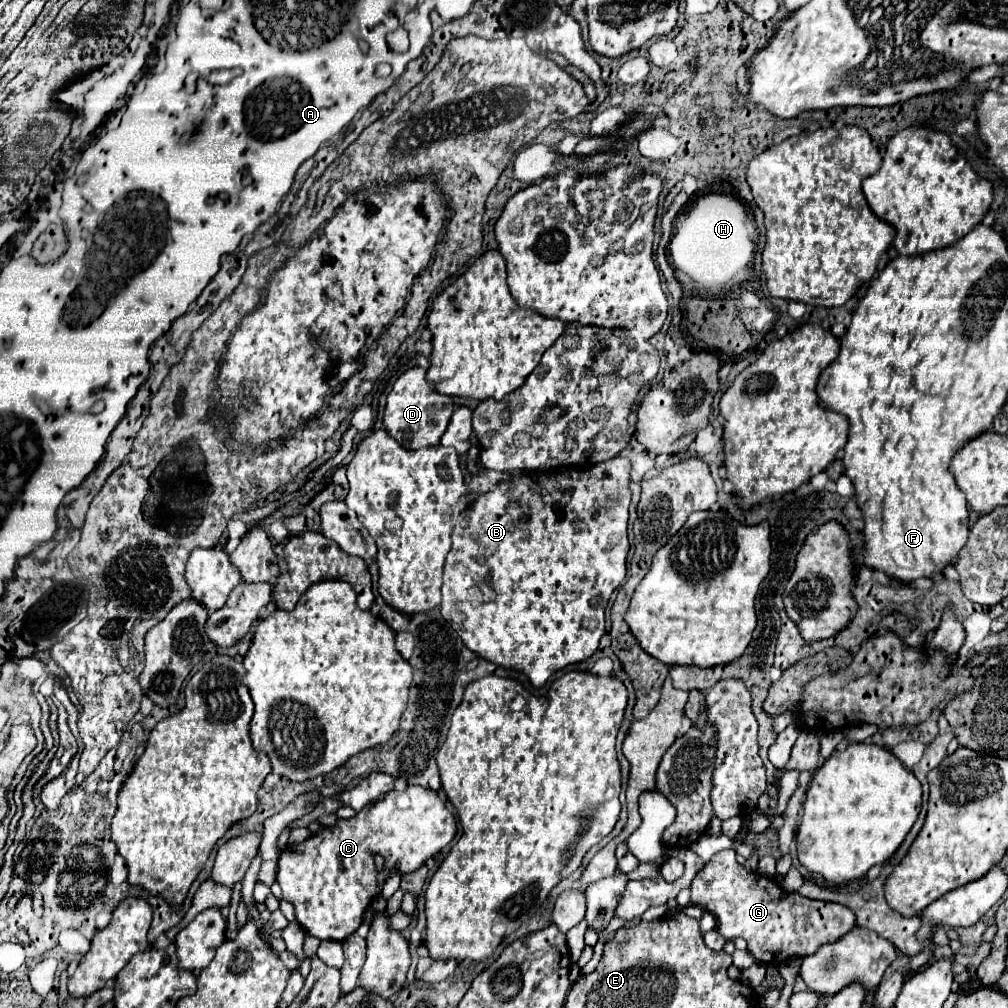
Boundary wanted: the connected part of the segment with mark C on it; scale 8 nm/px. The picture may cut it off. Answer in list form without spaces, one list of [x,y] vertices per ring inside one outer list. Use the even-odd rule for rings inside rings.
[[[408,785],[404,791],[386,793],[382,799],[364,807],[352,819],[338,819],[334,827],[324,827],[324,831],[320,831],[318,835],[312,835],[302,843],[286,845],[278,859],[276,881],[282,887],[282,899],[294,905],[298,923],[310,935],[318,939],[344,941],[360,927],[366,907],[380,891],[384,877],[390,869],[396,869],[400,873],[416,871],[420,865],[426,863],[428,857],[434,857],[440,849],[444,849],[454,839],[454,835],[456,835],[456,817],[448,807],[448,801],[440,799],[440,795],[428,787]],[[374,853],[386,859],[386,867],[382,873],[376,873],[372,859]]]

